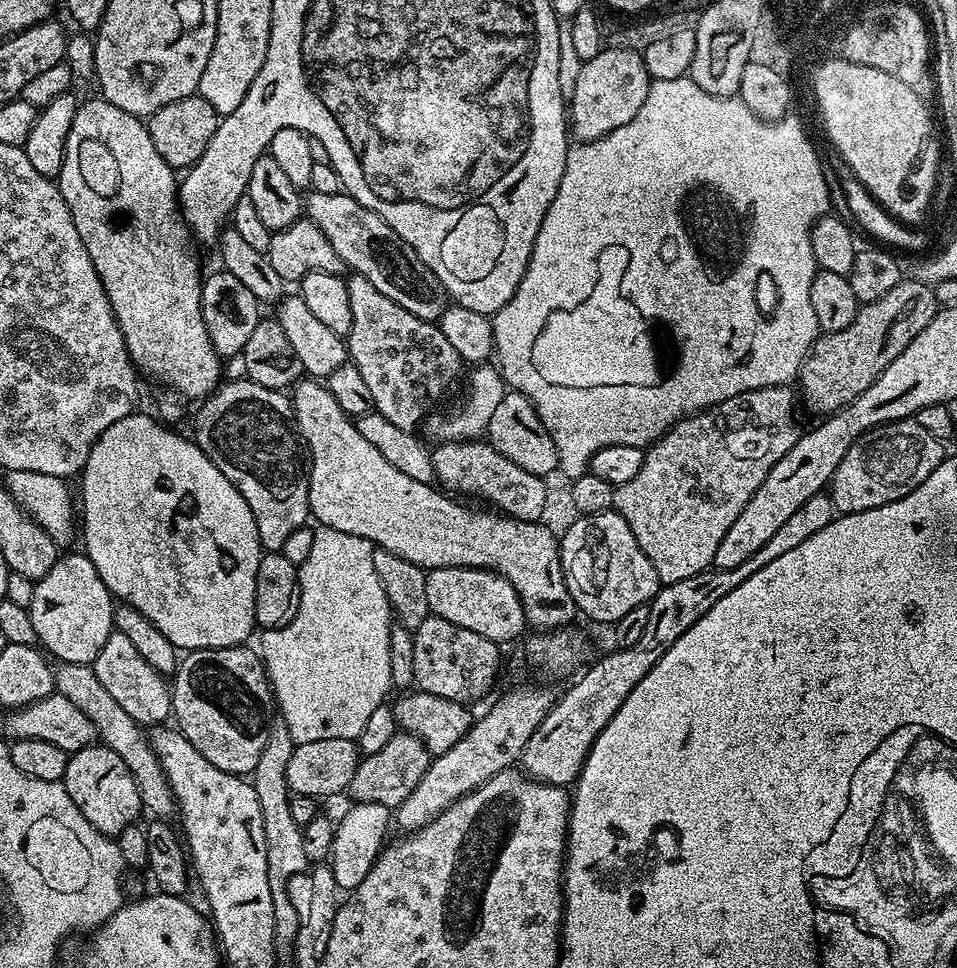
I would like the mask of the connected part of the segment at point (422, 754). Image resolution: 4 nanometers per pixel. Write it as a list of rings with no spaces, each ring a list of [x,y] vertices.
[[[403,730],[397,731],[395,736],[390,738],[390,742],[386,742],[386,746],[382,746],[382,750],[378,750],[378,754],[370,754],[369,756],[364,756],[361,759],[360,765],[358,766],[358,770],[354,770],[354,778],[350,778],[350,786],[346,789],[347,795],[352,795],[351,798],[355,803],[382,803],[389,809],[395,809],[396,805],[401,804],[405,798],[410,794],[410,790],[414,790],[414,786],[418,786],[418,782],[422,782],[422,774],[426,774],[426,770],[428,769],[428,765],[430,763],[430,753],[428,752],[426,746],[420,739],[416,736],[411,736],[409,732],[405,732]]]

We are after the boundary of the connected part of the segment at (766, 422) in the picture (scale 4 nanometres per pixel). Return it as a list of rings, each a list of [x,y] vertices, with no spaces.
[[[775,384],[769,388],[750,390],[738,394],[734,398],[726,398],[713,408],[705,408],[704,411],[698,412],[694,416],[684,417],[668,429],[663,436],[659,436],[656,443],[645,451],[642,470],[638,470],[638,474],[634,474],[634,478],[630,478],[630,482],[622,482],[613,487],[612,508],[622,518],[626,518],[626,526],[630,526],[634,538],[638,538],[638,546],[642,546],[642,554],[646,554],[646,558],[650,558],[661,585],[682,582],[682,578],[694,578],[694,574],[709,571],[713,567],[714,550],[718,550],[718,542],[722,542],[722,538],[726,538],[726,530],[730,530],[730,526],[734,526],[734,518],[738,518],[738,514],[742,514],[742,506],[746,506],[746,502],[750,502],[750,498],[754,498],[754,490],[758,490],[758,486],[762,486],[762,482],[766,482],[766,474],[770,474],[774,462],[778,462],[778,458],[782,458],[782,454],[786,454],[786,450],[790,450],[790,446],[794,446],[794,442],[798,442],[802,431],[802,425],[796,421],[798,396],[793,389],[793,393],[790,389],[791,387]]]

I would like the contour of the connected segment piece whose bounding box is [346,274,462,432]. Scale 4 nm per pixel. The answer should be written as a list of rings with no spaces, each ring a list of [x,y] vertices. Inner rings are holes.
[[[352,274],[347,277],[347,282],[352,319],[346,337],[348,360],[358,366],[366,387],[370,389],[373,409],[380,412],[382,418],[394,422],[394,426],[412,432],[427,418],[428,411],[447,394],[448,387],[459,378],[462,361],[458,350],[450,346],[450,338],[442,334],[439,323],[418,318],[410,314],[410,310],[398,306],[398,302],[390,302],[390,298],[386,298],[386,294],[382,294],[382,290],[374,287],[366,277]]]

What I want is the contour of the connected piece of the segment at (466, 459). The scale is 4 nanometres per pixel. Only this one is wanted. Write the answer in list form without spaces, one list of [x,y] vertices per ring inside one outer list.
[[[483,439],[445,440],[431,449],[432,475],[441,489],[452,494],[465,492],[468,496],[481,496],[489,500],[493,509],[505,516],[512,516],[527,524],[543,521],[544,507],[548,504],[548,488],[545,477],[530,474],[530,470],[522,470],[506,458],[506,454],[498,454],[494,446]]]

